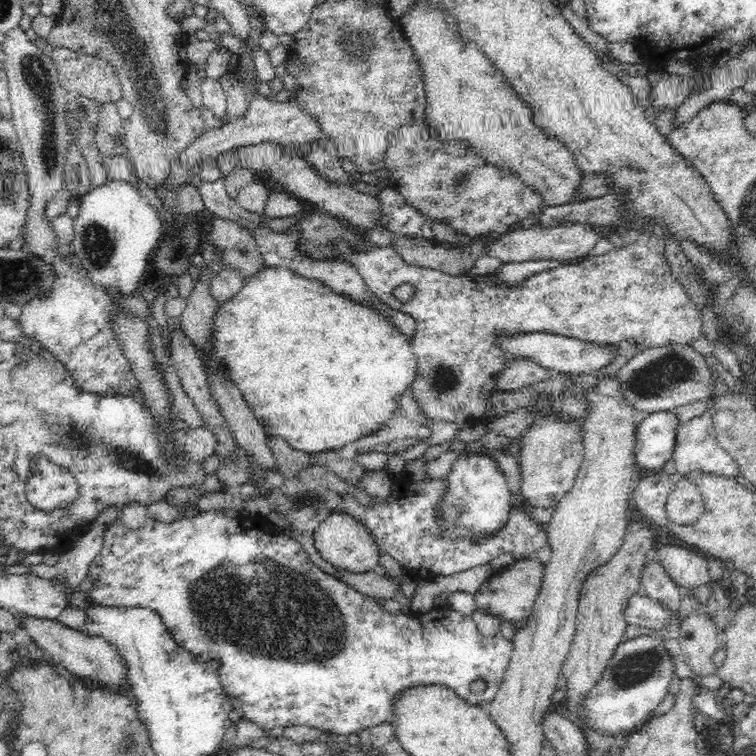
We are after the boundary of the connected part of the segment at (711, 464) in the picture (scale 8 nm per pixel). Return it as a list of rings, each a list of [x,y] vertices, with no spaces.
[[[709,411],[678,426],[676,446],[672,459],[680,475],[686,475],[695,470],[733,479],[736,476],[742,475],[740,474],[740,467],[738,467],[738,463],[734,461],[732,455],[720,446],[717,435],[715,434],[714,421]]]

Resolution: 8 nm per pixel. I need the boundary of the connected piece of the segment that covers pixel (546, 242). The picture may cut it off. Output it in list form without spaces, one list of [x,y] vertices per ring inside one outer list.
[[[566,222],[566,224],[554,224],[554,226],[532,225],[526,229],[514,229],[504,236],[490,241],[485,247],[485,254],[498,258],[503,263],[526,262],[527,260],[579,260],[580,256],[586,256],[598,240],[600,234],[590,224],[581,222]]]

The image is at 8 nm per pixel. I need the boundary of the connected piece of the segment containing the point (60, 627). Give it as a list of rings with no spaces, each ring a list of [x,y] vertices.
[[[16,614],[21,628],[31,636],[31,640],[43,651],[48,650],[55,665],[64,667],[74,677],[91,677],[92,682],[107,684],[108,688],[126,688],[126,665],[117,648],[102,637],[90,636],[73,628],[65,627],[60,621],[39,619],[26,614]]]

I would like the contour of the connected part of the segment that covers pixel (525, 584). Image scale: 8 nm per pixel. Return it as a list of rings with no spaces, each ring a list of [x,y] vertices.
[[[528,558],[515,561],[514,564],[495,572],[475,593],[477,608],[484,614],[508,621],[516,629],[522,628],[538,599],[544,568],[545,565],[541,564],[540,560]]]

